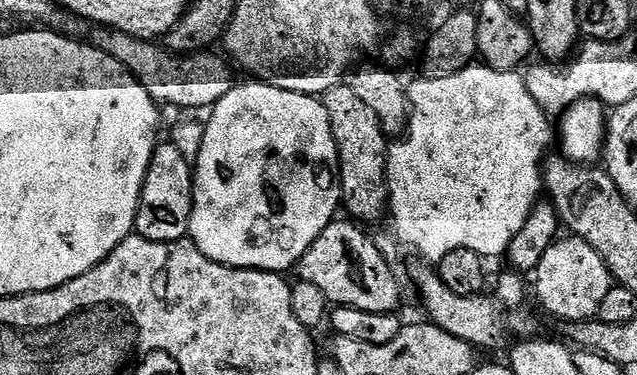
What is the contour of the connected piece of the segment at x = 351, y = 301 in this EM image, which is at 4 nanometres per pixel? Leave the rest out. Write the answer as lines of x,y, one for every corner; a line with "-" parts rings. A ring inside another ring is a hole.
352,221
340,222
331,223
322,237
318,237
318,241
306,249
298,264
299,278
322,289
329,304
336,307
362,309
366,313
395,312
400,303
400,283
391,265
384,260
375,241
363,231
363,226

